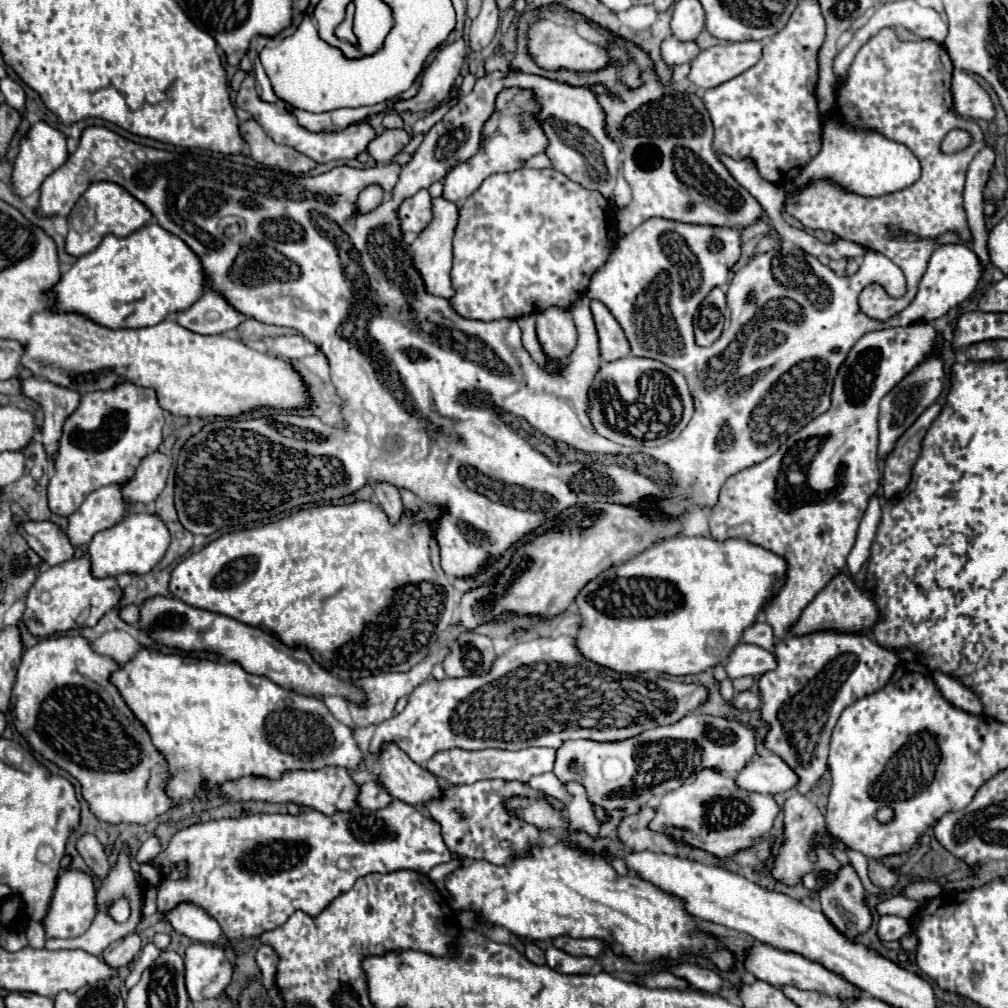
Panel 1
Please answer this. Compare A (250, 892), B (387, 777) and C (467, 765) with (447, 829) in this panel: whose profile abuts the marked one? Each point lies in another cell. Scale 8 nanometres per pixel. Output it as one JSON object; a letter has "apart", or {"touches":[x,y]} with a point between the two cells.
{"A":{"touches":[439,829]},"B":{"touches":[434,798]},"C":{"touches":[486,779]}}

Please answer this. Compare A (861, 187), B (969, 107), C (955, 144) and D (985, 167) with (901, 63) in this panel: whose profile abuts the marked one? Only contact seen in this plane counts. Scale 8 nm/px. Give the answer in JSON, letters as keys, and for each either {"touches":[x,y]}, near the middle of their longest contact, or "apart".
{"A":{"touches":[863,195]},"B":{"touches":[953,103]},"C":{"touches":[960,150]},"D":{"touches":[963,194]}}

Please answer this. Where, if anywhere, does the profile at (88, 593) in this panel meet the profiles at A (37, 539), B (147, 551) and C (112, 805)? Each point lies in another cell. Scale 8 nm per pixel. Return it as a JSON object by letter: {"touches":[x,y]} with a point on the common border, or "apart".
{"A":{"touches":[60,563]},"B":{"touches":[95,575]},"C":{"touches":[54,634]}}

